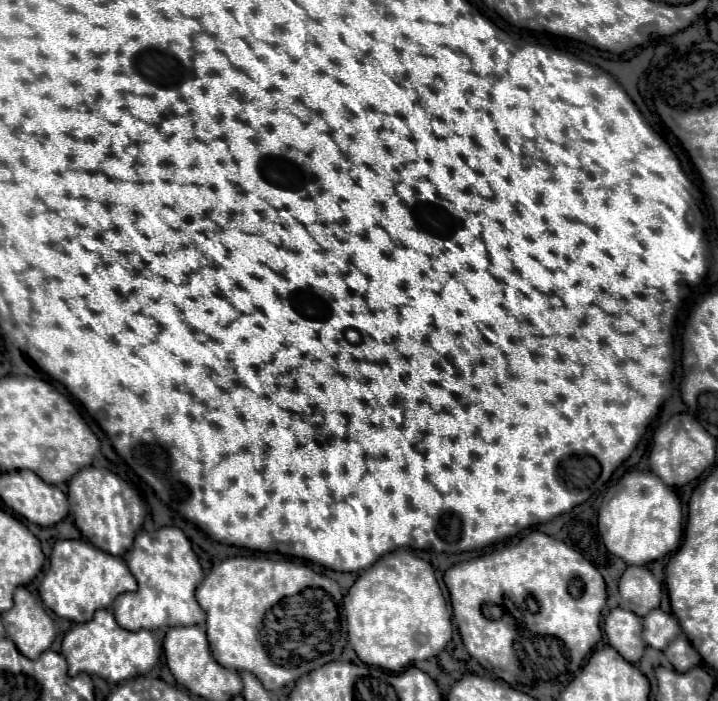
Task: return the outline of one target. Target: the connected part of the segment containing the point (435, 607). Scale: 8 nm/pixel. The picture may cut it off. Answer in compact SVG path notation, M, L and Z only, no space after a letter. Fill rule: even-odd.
M395 550L385 554L377 564L367 568L351 586L351 590L343 598L343 608L347 616L349 644L359 656L361 662L369 666L379 666L391 672L401 672L405 666L417 660L435 658L451 640L453 626L451 614L447 610L443 592L437 584L435 572L429 562L413 556L407 550Z

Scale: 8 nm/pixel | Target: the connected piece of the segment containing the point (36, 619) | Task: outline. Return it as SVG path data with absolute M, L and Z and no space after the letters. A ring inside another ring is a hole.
M17 588L13 600L15 606L1 614L3 626L17 650L33 660L53 644L57 636L55 622L27 588Z

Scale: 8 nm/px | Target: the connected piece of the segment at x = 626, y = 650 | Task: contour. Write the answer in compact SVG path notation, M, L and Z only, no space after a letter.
M613 608L605 616L603 630L609 644L631 664L637 664L645 652L645 642L641 638L641 618L627 608Z

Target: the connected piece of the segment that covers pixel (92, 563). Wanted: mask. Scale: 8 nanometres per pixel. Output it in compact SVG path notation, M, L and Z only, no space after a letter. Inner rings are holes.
M85 540L55 542L49 562L51 568L41 580L39 596L49 610L53 610L59 618L67 618L71 622L89 622L93 618L93 612L109 608L117 594L137 590L137 582L123 558L105 554Z

